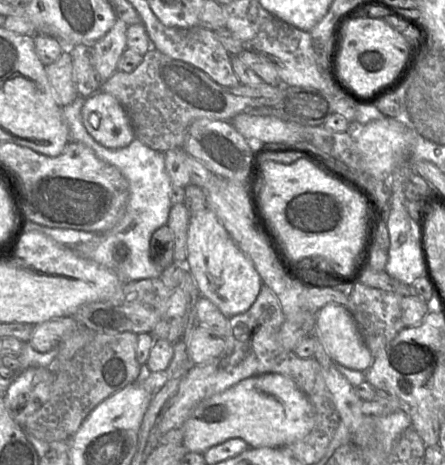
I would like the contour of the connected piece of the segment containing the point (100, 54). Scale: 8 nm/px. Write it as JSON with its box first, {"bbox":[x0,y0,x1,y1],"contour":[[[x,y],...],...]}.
{"bbox":[92,17,127,84],"contour":[[[117,17],[113,27],[92,46],[92,61],[101,84],[118,70],[118,61],[127,48],[127,27]]]}

